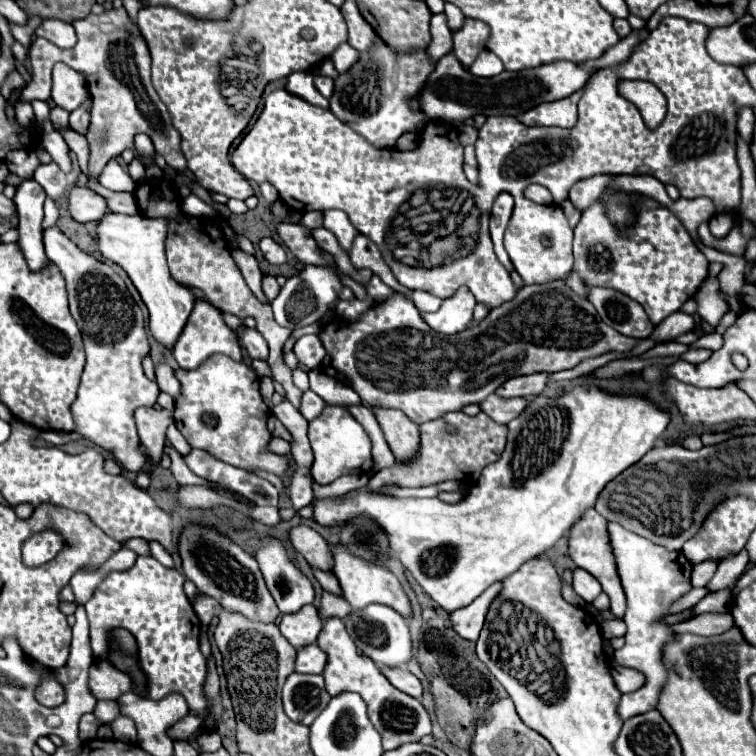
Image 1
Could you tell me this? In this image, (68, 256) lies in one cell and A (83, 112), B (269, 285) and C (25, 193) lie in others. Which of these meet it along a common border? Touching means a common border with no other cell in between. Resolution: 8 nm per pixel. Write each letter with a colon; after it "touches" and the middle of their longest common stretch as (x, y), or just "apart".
A: apart
B: apart
C: touches (44, 248)

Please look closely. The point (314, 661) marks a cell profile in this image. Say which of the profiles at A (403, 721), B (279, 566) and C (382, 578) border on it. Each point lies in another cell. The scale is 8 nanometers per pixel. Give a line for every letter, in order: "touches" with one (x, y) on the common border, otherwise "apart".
A: touches (325, 654)
B: apart
C: apart

